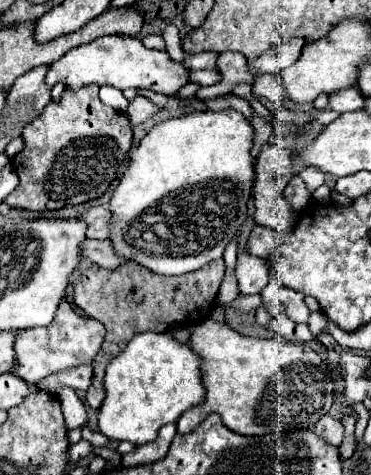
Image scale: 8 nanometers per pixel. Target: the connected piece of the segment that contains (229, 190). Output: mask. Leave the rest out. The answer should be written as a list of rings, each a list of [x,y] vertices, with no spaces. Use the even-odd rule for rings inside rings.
[[[237,110],[191,112],[191,114],[185,114],[181,118],[171,118],[171,120],[165,120],[165,122],[159,122],[157,126],[153,126],[149,130],[149,134],[141,140],[141,144],[133,152],[129,152],[129,156],[131,156],[129,166],[121,178],[121,184],[117,186],[117,190],[113,192],[113,198],[111,198],[111,212],[113,212],[111,242],[113,242],[115,250],[121,256],[125,256],[127,260],[135,260],[137,264],[143,264],[149,270],[153,270],[157,274],[165,274],[165,276],[187,274],[187,272],[193,272],[193,270],[205,266],[207,262],[211,262],[215,258],[223,258],[225,246],[235,238],[237,230],[241,228],[243,220],[247,218],[247,200],[251,198],[253,184],[255,184],[255,158],[251,156],[253,138],[255,138],[255,130],[253,130],[251,122]]]

